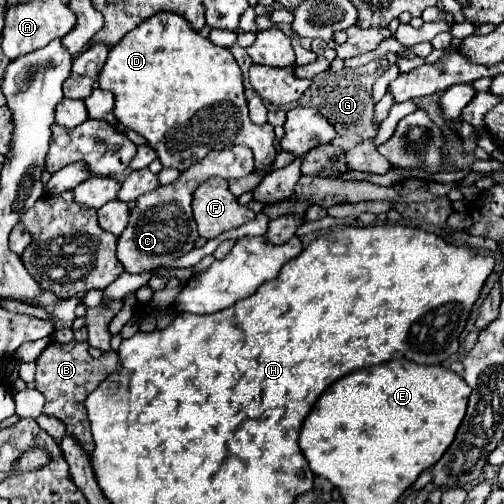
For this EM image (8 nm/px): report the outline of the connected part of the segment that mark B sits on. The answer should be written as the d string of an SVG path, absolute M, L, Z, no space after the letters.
M50 342L44 352L36 360L36 390L44 394L46 404L44 404L44 414L54 416L66 424L66 432L88 452L88 456L94 450L94 440L90 434L90 424L84 408L84 400L88 398L90 392L98 388L102 380L106 380L108 374L112 374L118 366L118 354L114 350L104 352L100 358L92 358L88 354L88 342L68 342L68 344L58 344Z

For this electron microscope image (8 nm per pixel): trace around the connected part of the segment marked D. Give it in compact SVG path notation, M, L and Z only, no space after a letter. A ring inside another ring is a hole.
M160 12L154 18L148 18L130 30L122 42L112 46L106 64L98 74L98 88L114 94L116 120L122 126L142 134L158 152L164 168L184 172L194 162L200 162L210 150L222 150L232 144L246 144L252 148L254 172L268 172L268 168L274 164L274 128L270 124L254 124L248 118L248 106L242 92L242 72L234 56L228 48L214 46L208 38L202 38L182 16L174 12Z

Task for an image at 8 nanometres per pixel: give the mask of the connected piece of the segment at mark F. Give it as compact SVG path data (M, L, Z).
M216 176L196 188L192 212L198 224L198 234L208 240L246 224L256 216L250 208L240 206L236 196L228 190L228 182Z

